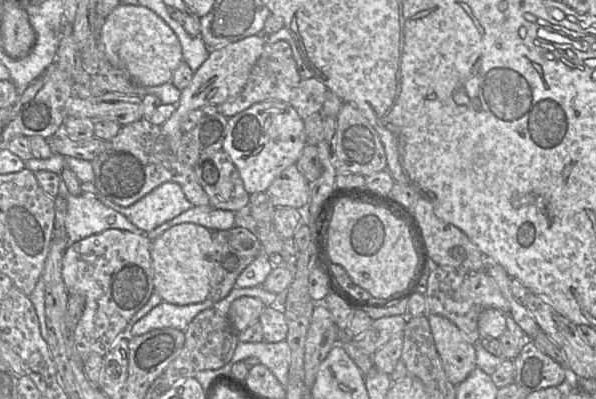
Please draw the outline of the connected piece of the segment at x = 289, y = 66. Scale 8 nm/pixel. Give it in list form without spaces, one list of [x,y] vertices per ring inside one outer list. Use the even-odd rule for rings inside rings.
[[[279,41],[265,44],[243,90],[233,99],[216,106],[218,113],[231,118],[256,103],[276,99],[290,104],[304,120],[321,111],[327,91],[328,88],[317,78],[304,79],[300,76],[290,44]]]

